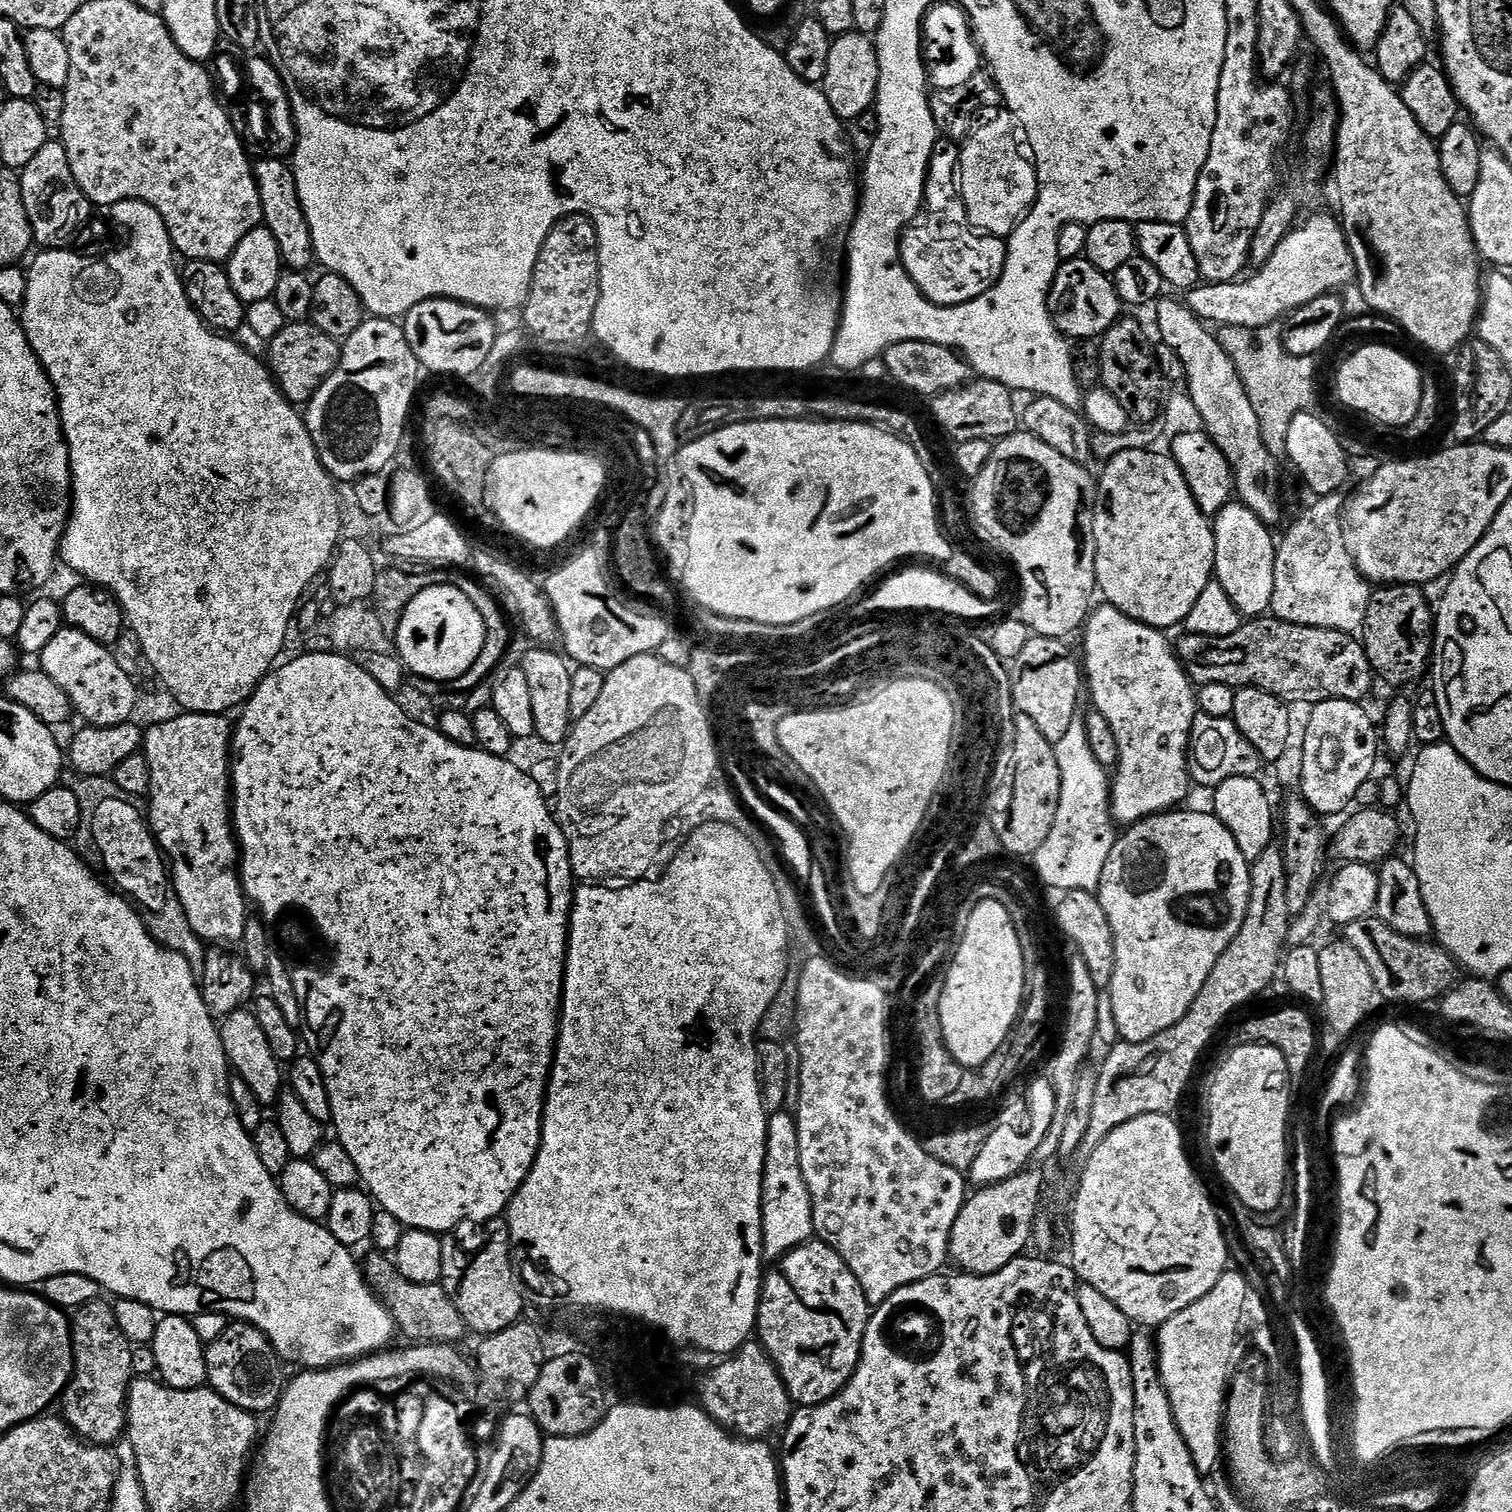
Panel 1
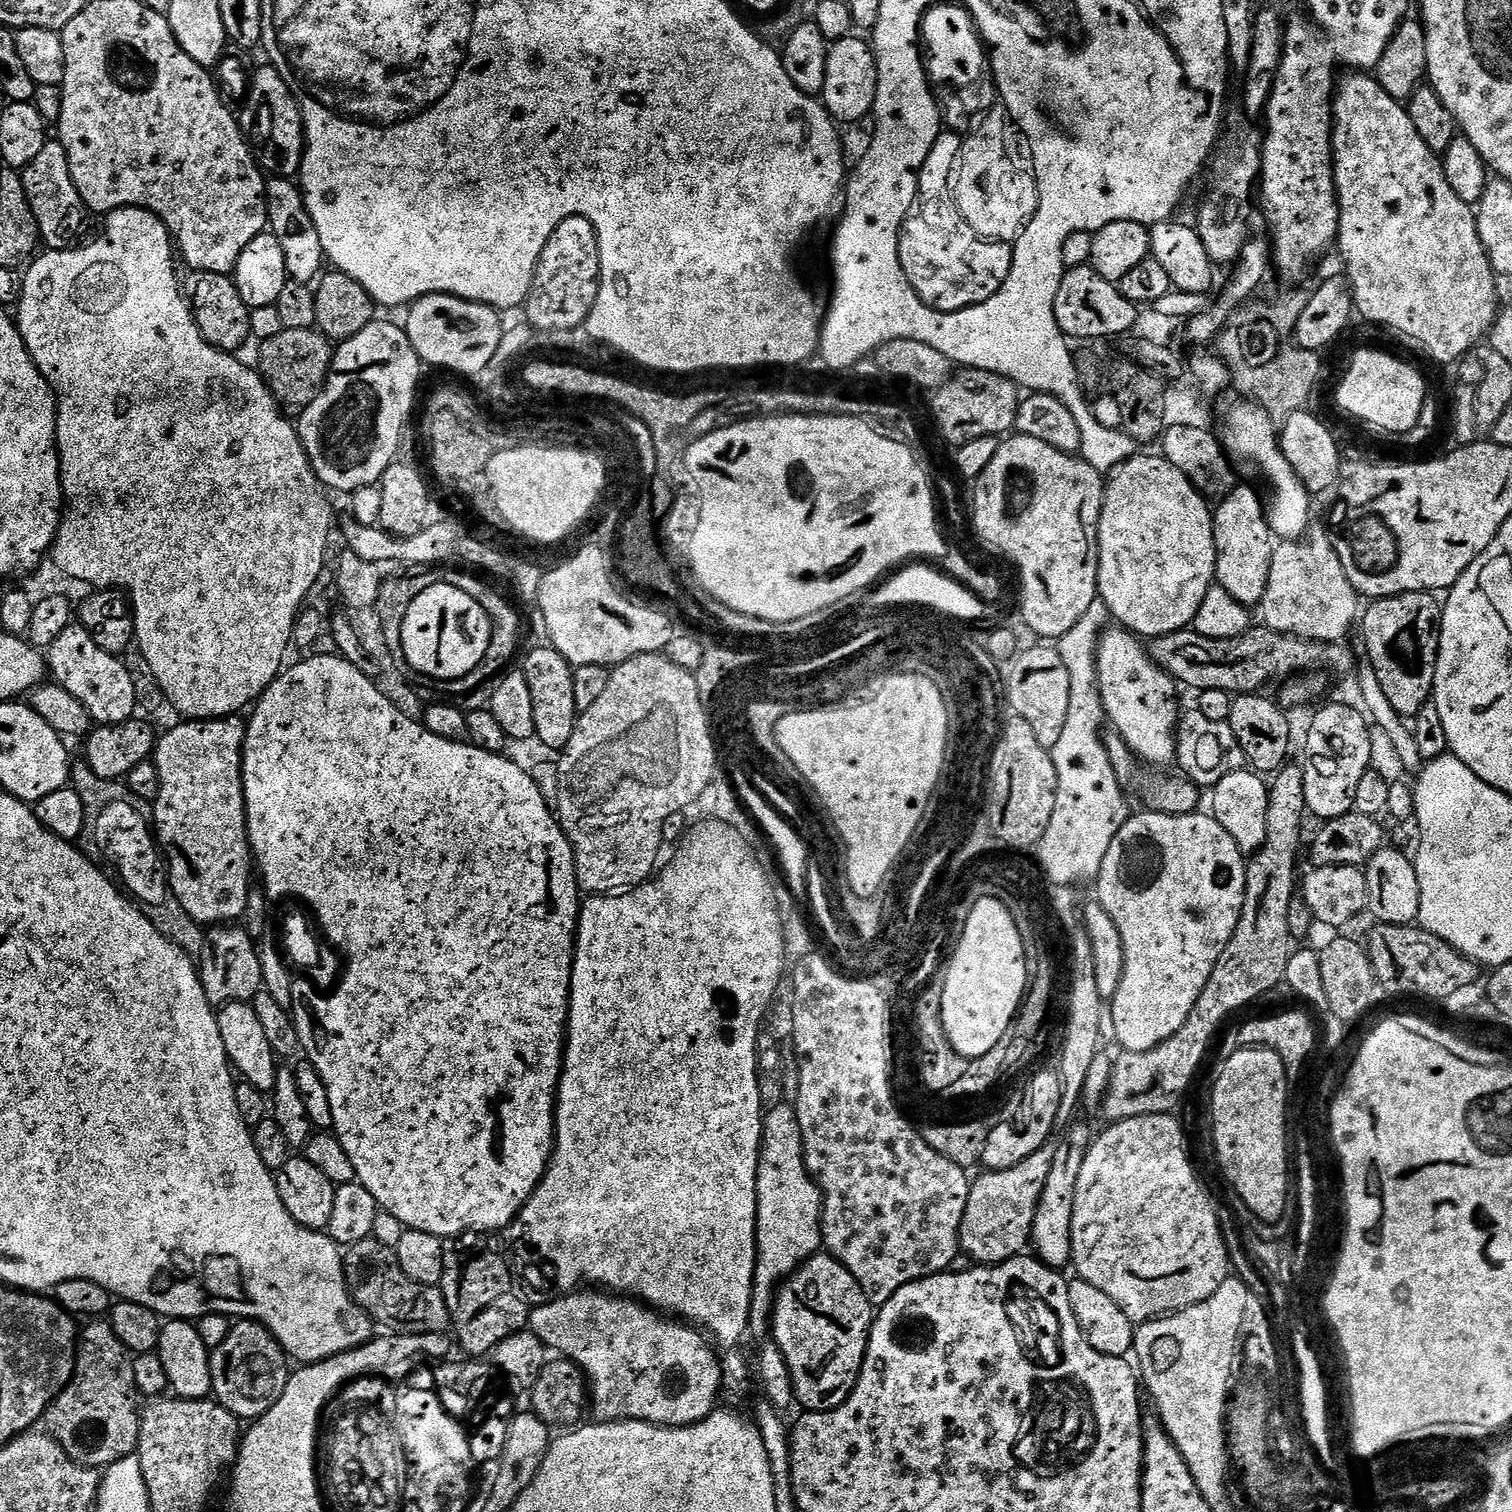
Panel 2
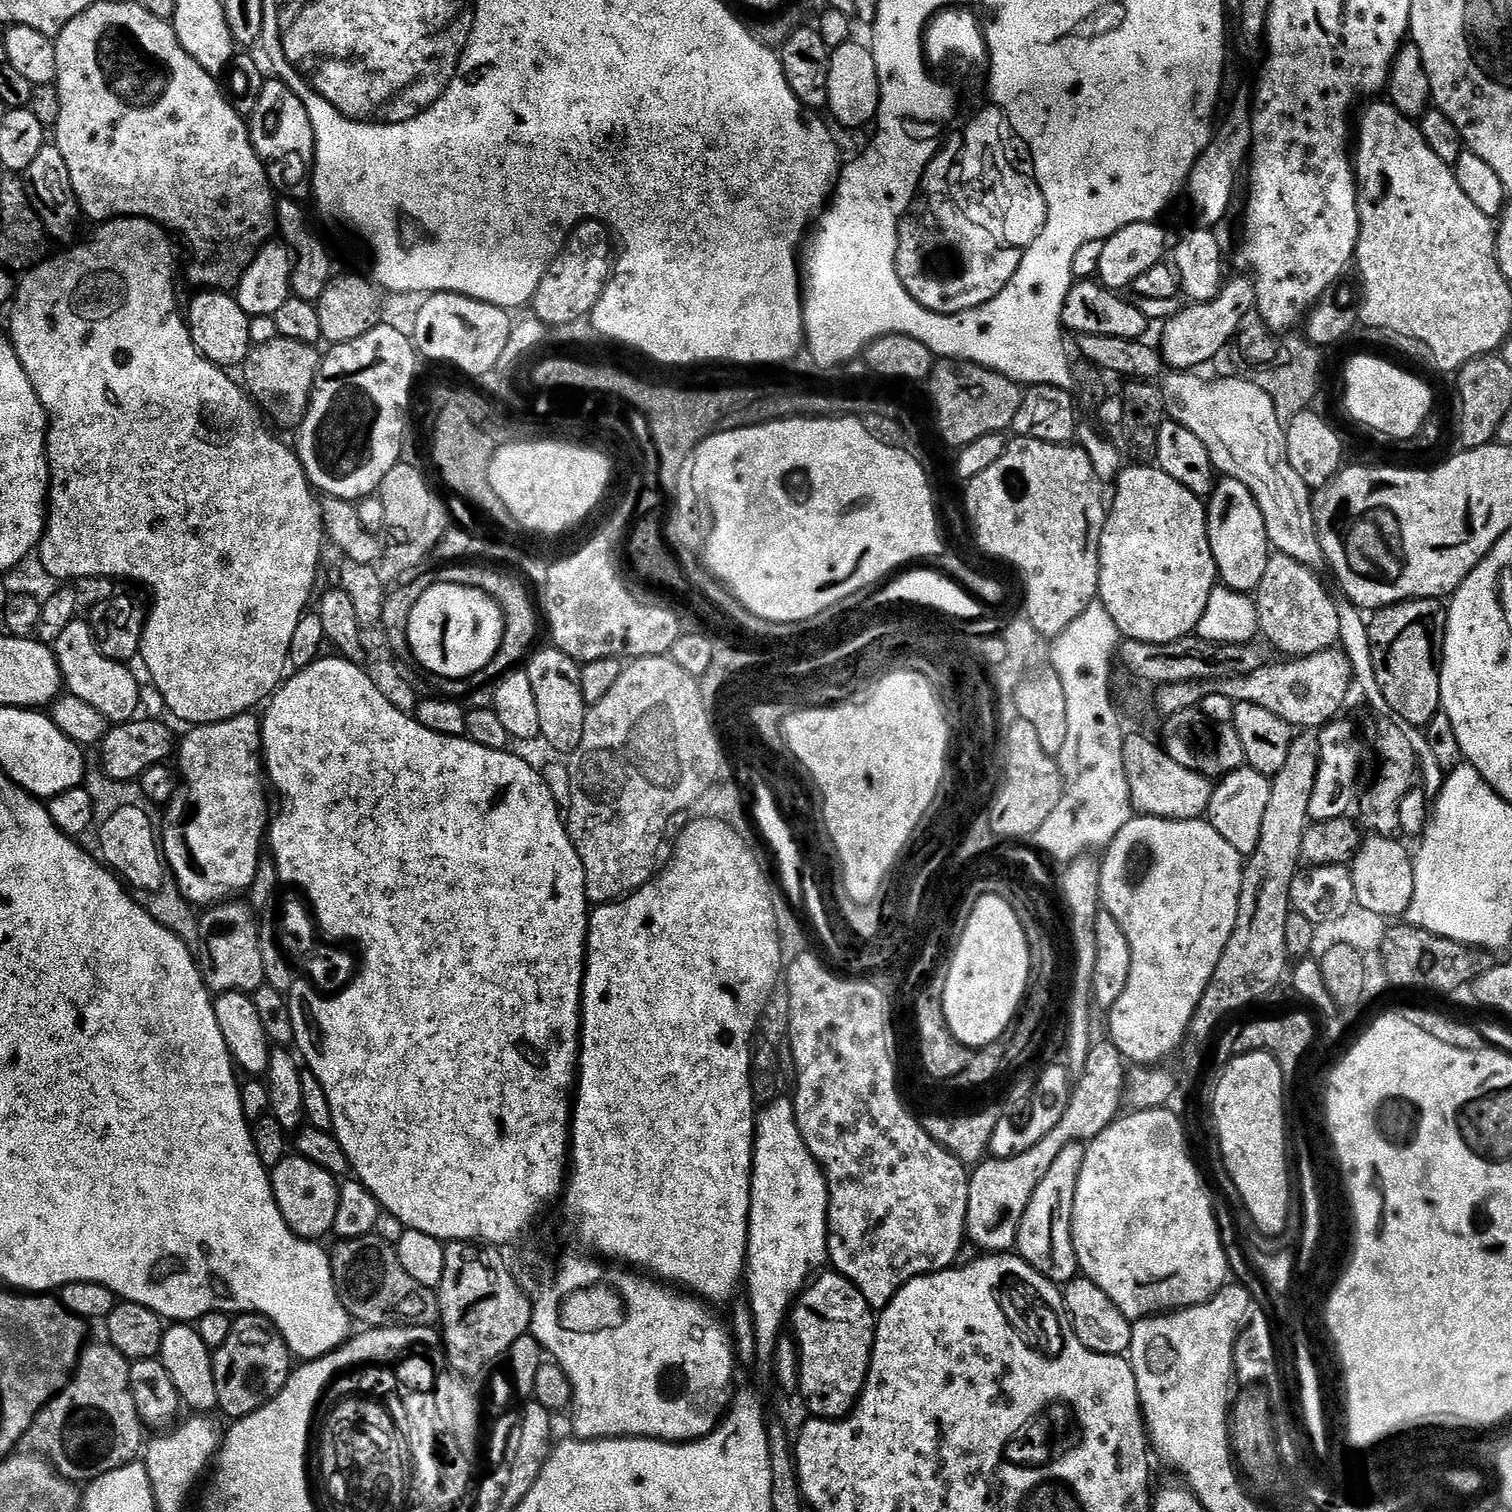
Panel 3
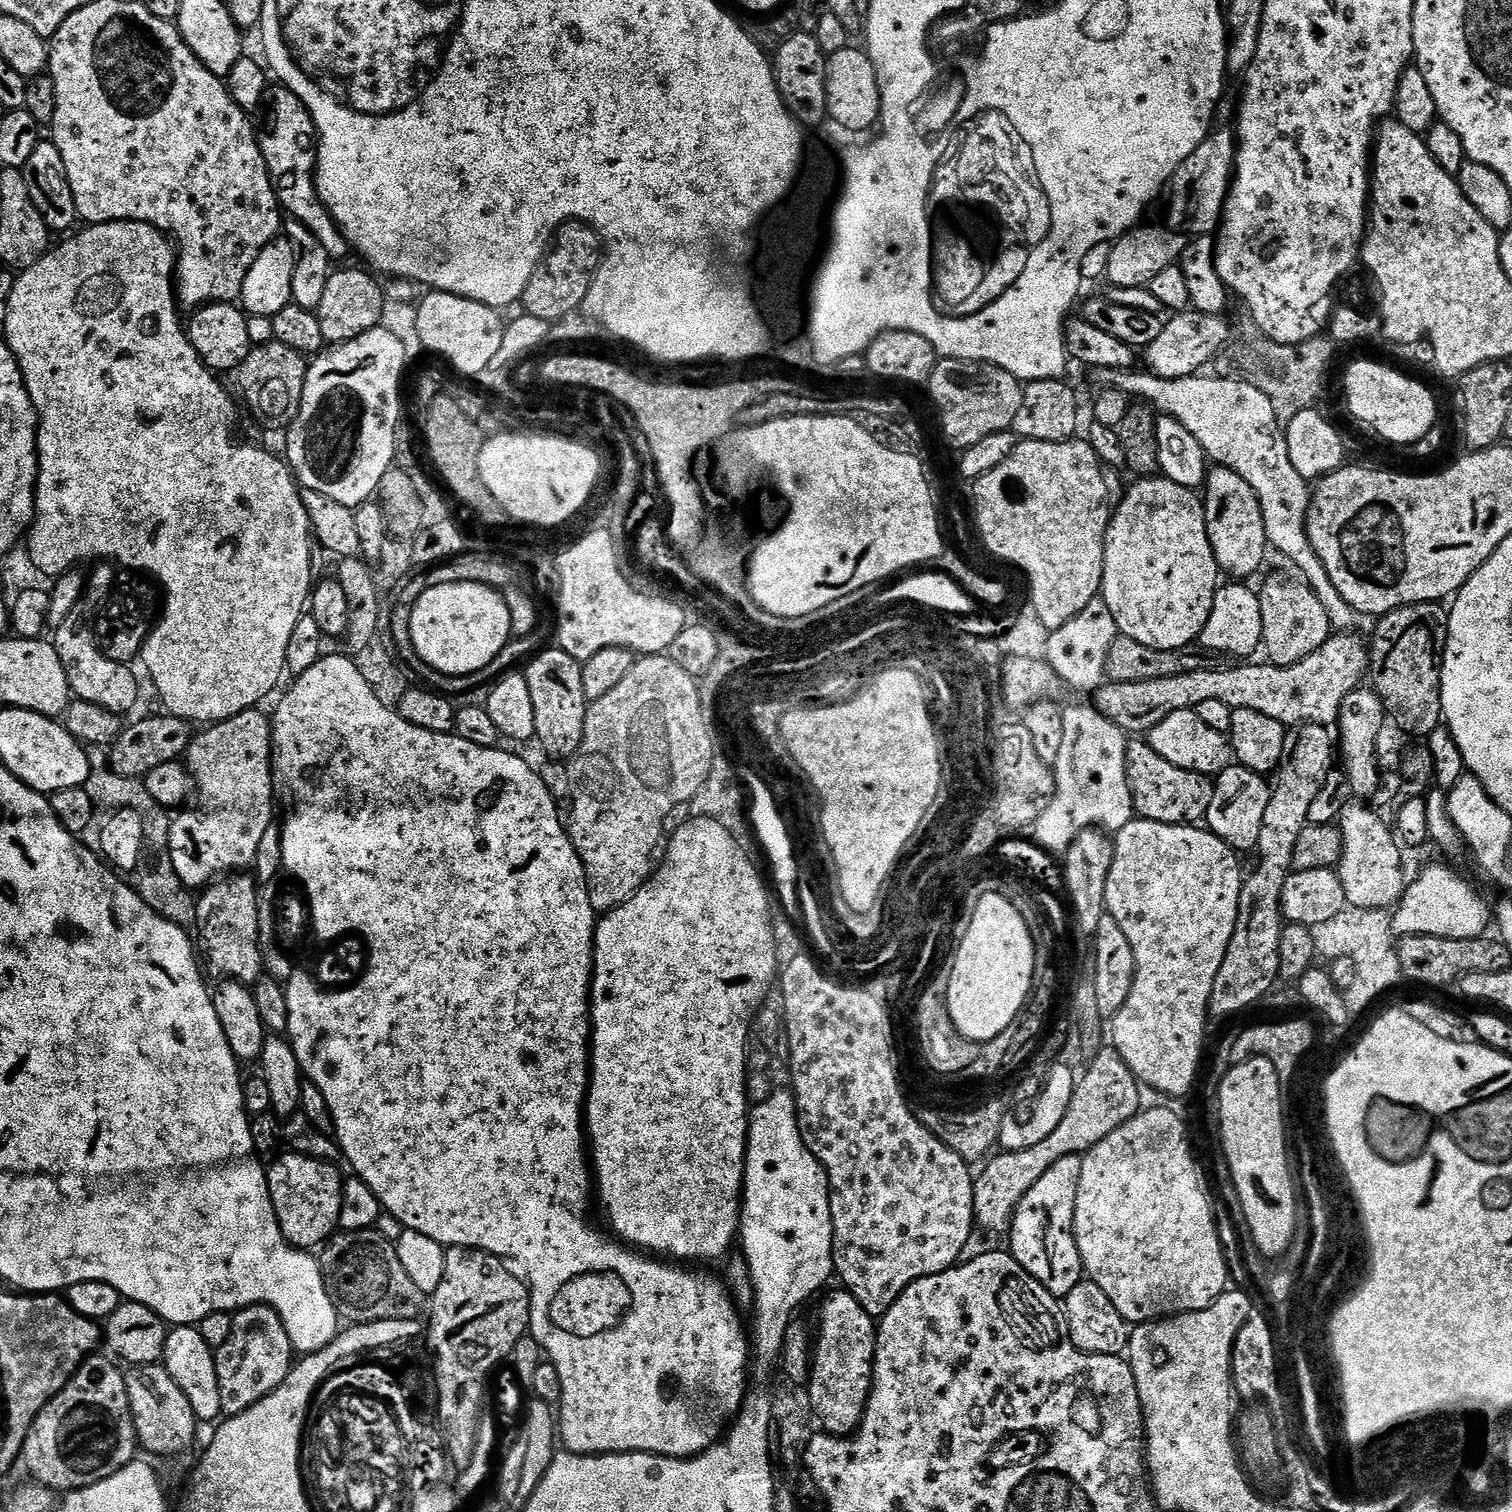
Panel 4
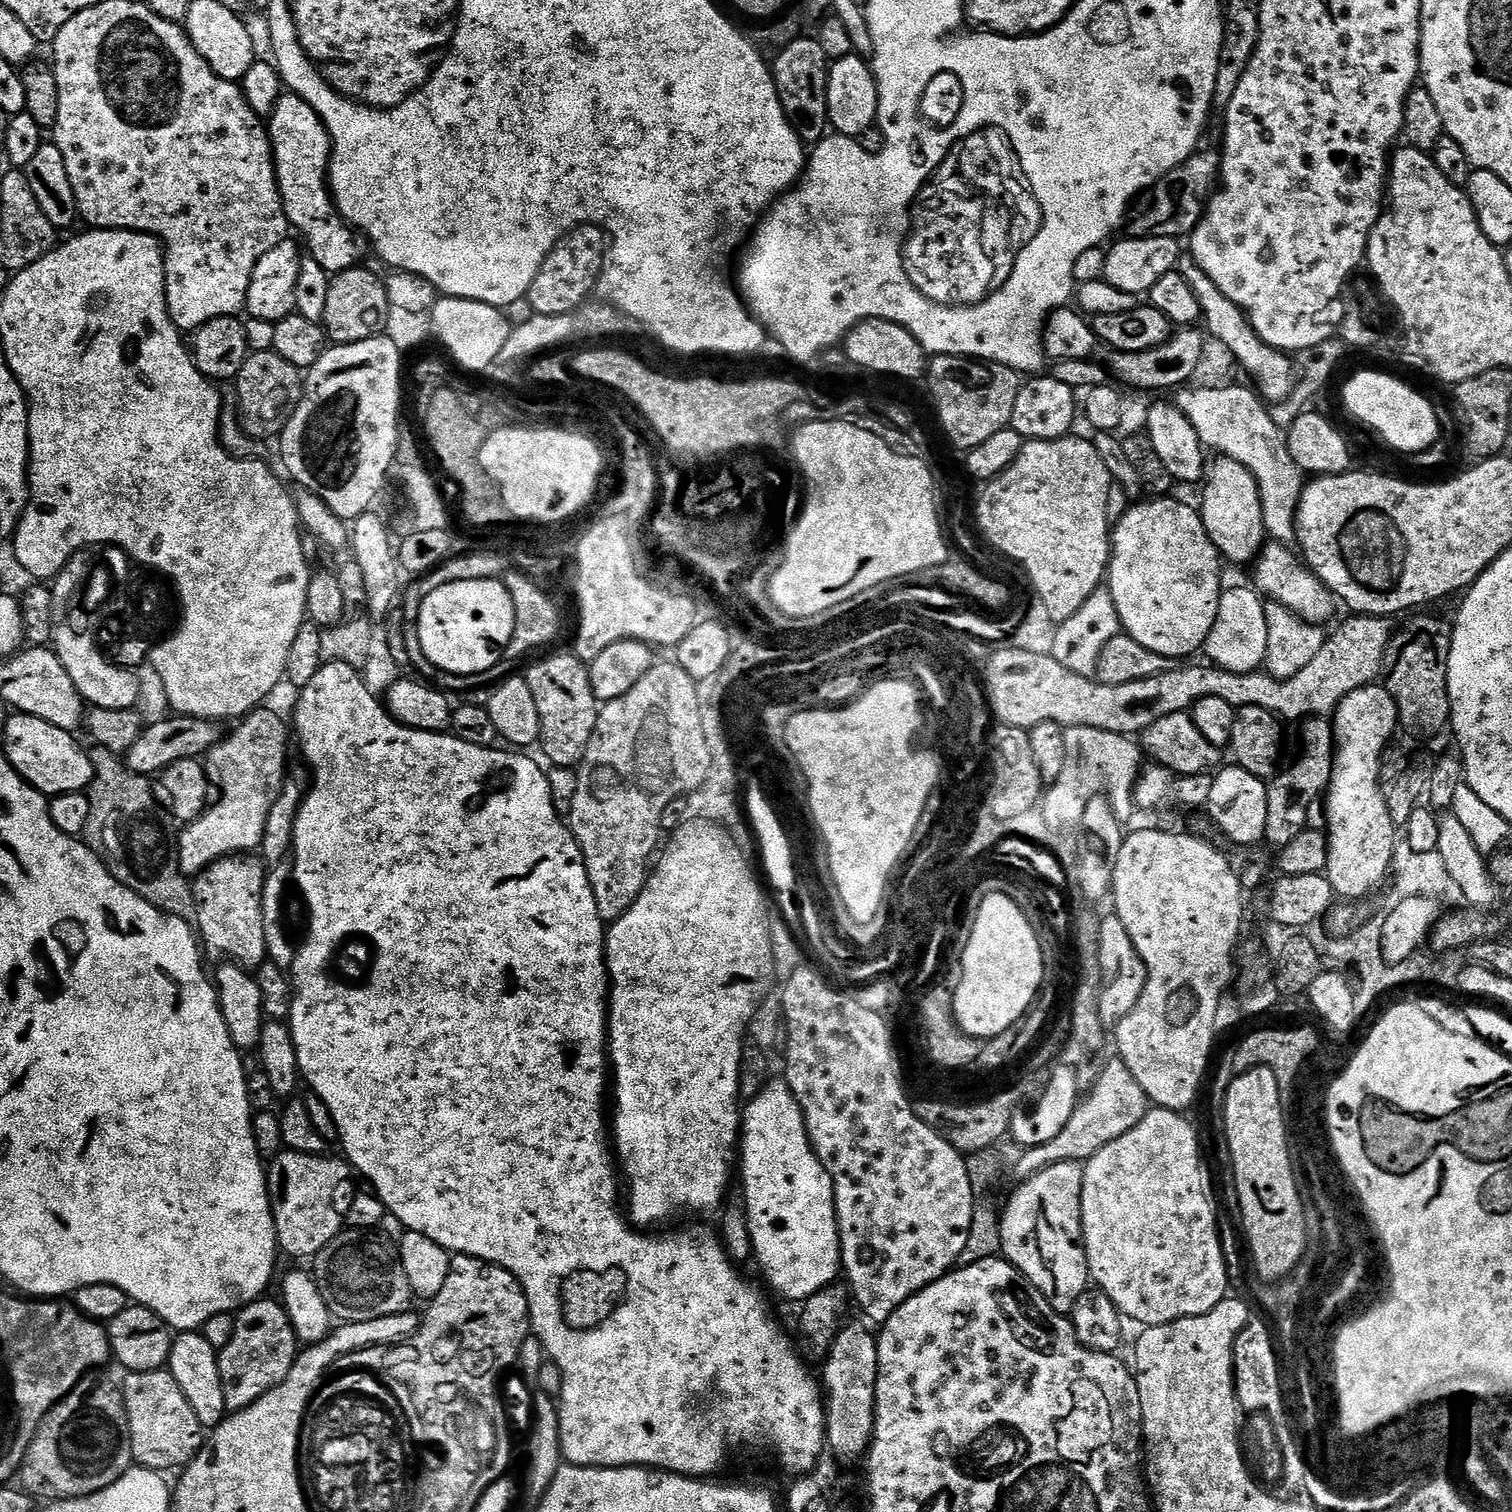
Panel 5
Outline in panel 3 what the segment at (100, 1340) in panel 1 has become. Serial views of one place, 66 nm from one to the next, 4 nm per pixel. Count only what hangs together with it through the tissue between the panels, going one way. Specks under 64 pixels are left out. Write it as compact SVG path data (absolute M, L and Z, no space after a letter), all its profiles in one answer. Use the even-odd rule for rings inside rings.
M85 1343L72 1380L36 1415L36 1421L32 1423L30 1441L36 1447L33 1449L55 1468L58 1475L73 1482L91 1482L102 1478L102 1474L110 1474L110 1470L133 1463L141 1455L146 1444L146 1425L138 1414L138 1406L130 1390L131 1369L131 1363L113 1344Z

